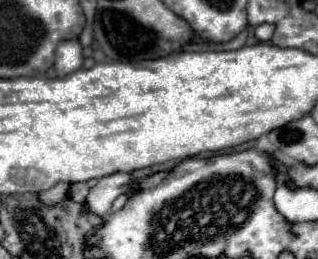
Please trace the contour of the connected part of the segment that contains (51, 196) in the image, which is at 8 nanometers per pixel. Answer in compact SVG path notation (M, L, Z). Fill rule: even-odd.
M59 182L53 188L49 188L45 192L39 192L37 198L41 198L41 202L45 202L45 206L55 206L55 204L61 204L67 196L69 196L69 184Z

